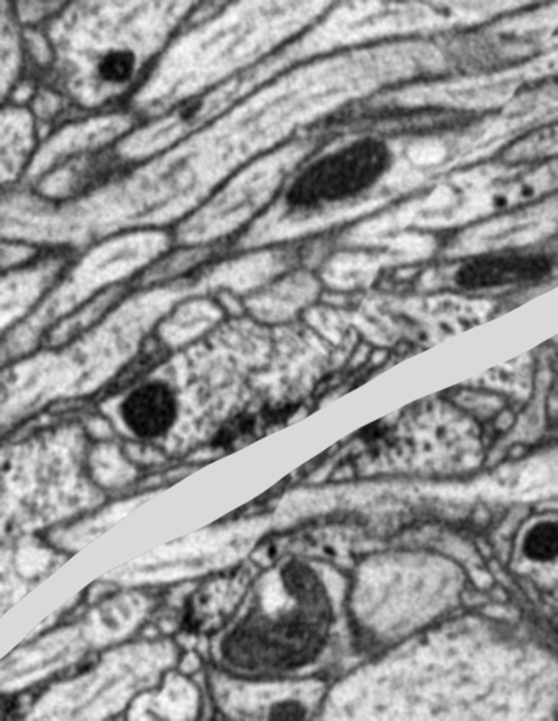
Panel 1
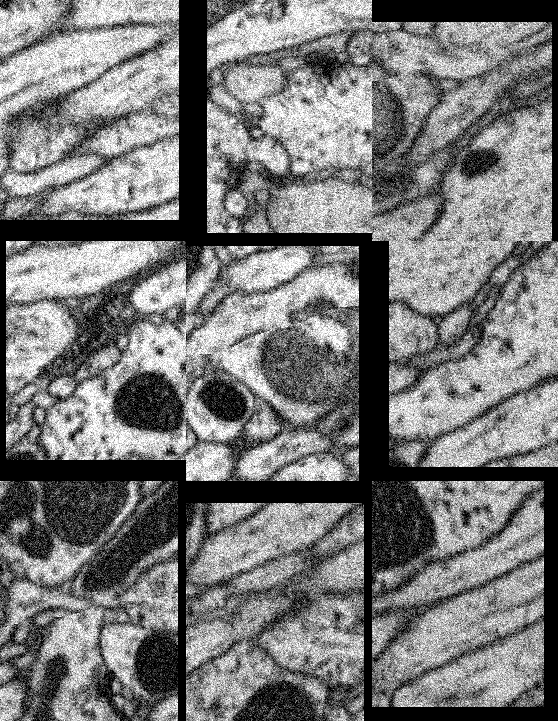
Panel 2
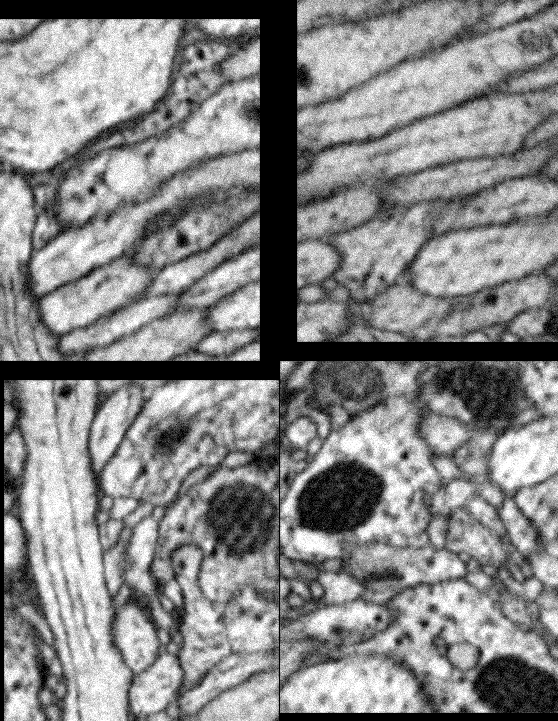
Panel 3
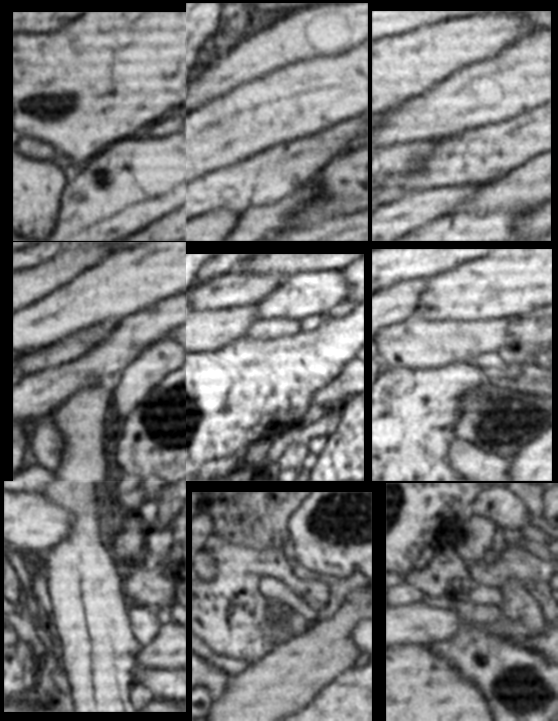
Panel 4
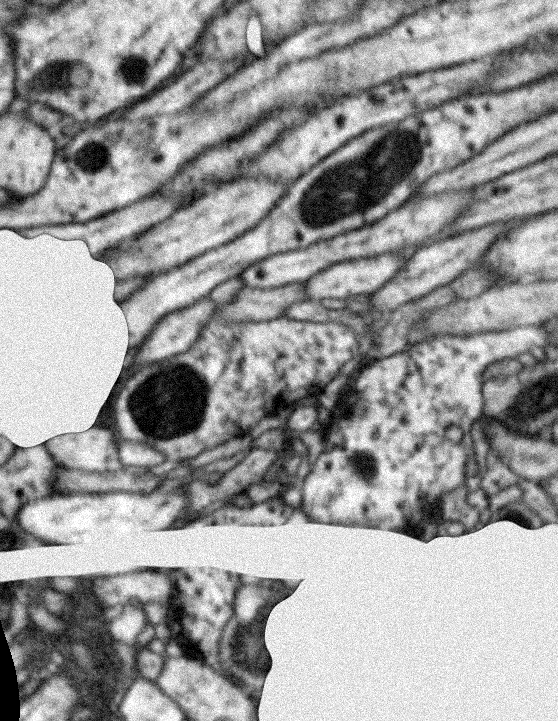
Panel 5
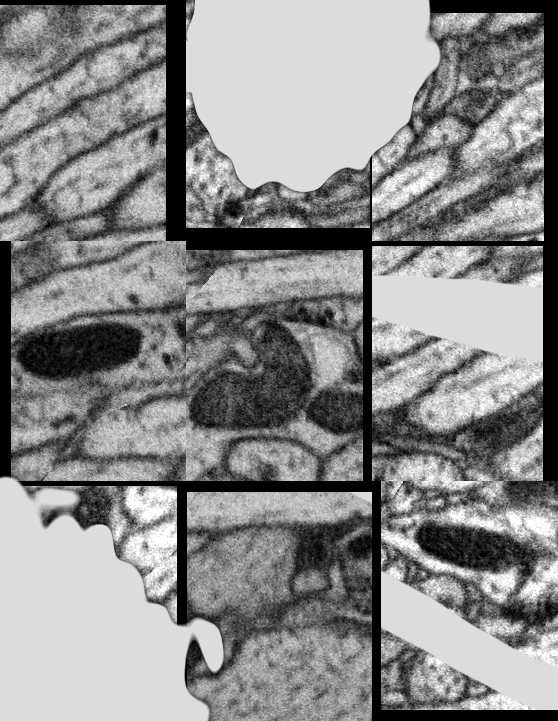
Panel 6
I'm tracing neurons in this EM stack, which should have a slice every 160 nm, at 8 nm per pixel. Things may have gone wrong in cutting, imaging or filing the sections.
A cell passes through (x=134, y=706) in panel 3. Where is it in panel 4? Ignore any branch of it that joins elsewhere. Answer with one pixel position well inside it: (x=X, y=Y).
(x=176, y=649)

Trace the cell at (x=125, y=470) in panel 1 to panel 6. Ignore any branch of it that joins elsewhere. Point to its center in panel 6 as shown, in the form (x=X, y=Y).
(x=147, y=503)

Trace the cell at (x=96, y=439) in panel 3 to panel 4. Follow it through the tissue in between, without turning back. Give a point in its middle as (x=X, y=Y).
(x=153, y=365)

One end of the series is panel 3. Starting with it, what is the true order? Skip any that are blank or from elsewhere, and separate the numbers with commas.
3, 4, 5, 1, 6, 2

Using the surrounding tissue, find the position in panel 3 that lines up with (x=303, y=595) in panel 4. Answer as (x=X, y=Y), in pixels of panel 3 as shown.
(x=299, y=576)

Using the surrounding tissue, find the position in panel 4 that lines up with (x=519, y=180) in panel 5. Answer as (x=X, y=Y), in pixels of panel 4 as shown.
(x=510, y=210)

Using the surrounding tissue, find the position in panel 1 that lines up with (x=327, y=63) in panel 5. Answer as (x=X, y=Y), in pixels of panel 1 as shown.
(x=301, y=68)

